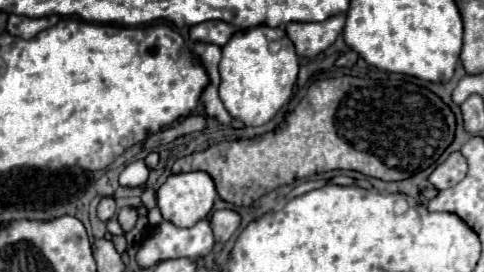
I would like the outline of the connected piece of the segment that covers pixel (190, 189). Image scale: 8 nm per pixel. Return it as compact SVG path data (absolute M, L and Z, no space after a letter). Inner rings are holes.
M203 171L193 173L175 173L169 175L167 181L157 189L157 205L167 221L171 221L177 227L193 227L197 221L207 219L207 215L213 209L213 201L217 197L213 179Z

